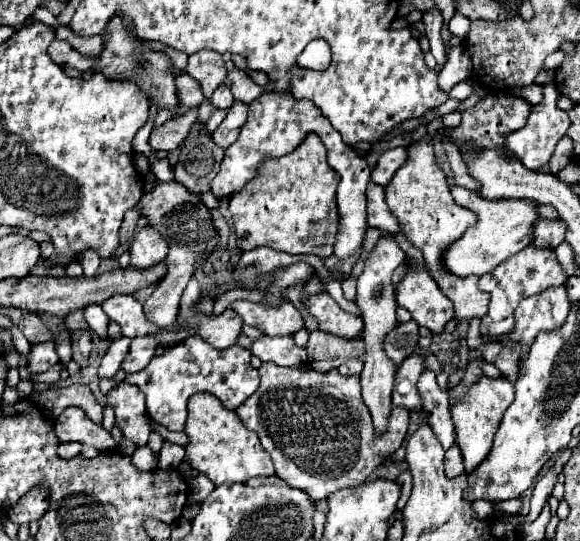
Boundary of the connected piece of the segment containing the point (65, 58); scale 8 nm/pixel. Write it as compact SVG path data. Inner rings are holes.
M53 40L51 42L51 46L49 46L49 54L53 56L53 60L55 62L59 62L61 66L73 66L73 68L77 68L77 70L81 70L81 72L85 72L85 70L91 70L93 66L95 66L95 56L81 56L77 50L73 50L71 48L71 44L69 42L65 42L65 40Z

